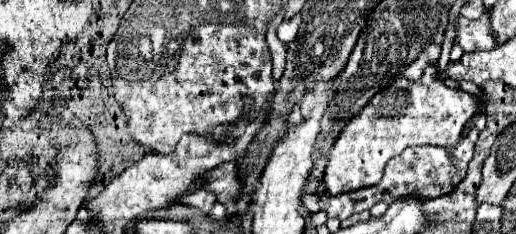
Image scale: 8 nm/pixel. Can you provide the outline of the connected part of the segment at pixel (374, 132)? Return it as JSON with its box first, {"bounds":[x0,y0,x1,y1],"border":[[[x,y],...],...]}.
{"bounds":[324,64,486,194],"border":[[[430,64],[420,80],[396,80],[392,86],[376,92],[372,100],[342,128],[324,170],[324,184],[330,194],[368,188],[380,182],[384,166],[390,158],[398,156],[408,146],[456,146],[466,122],[478,114],[486,98],[472,100],[472,94],[460,88],[448,88],[438,80],[438,66]]]}

